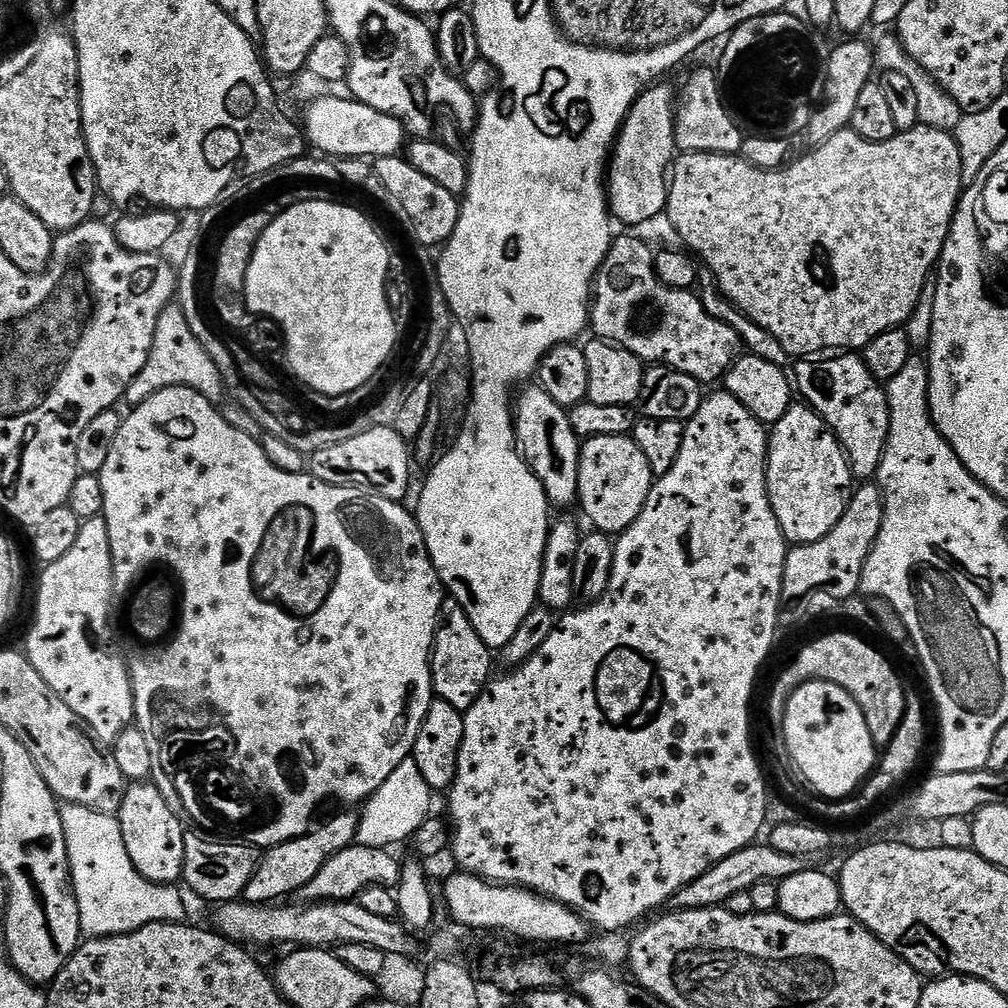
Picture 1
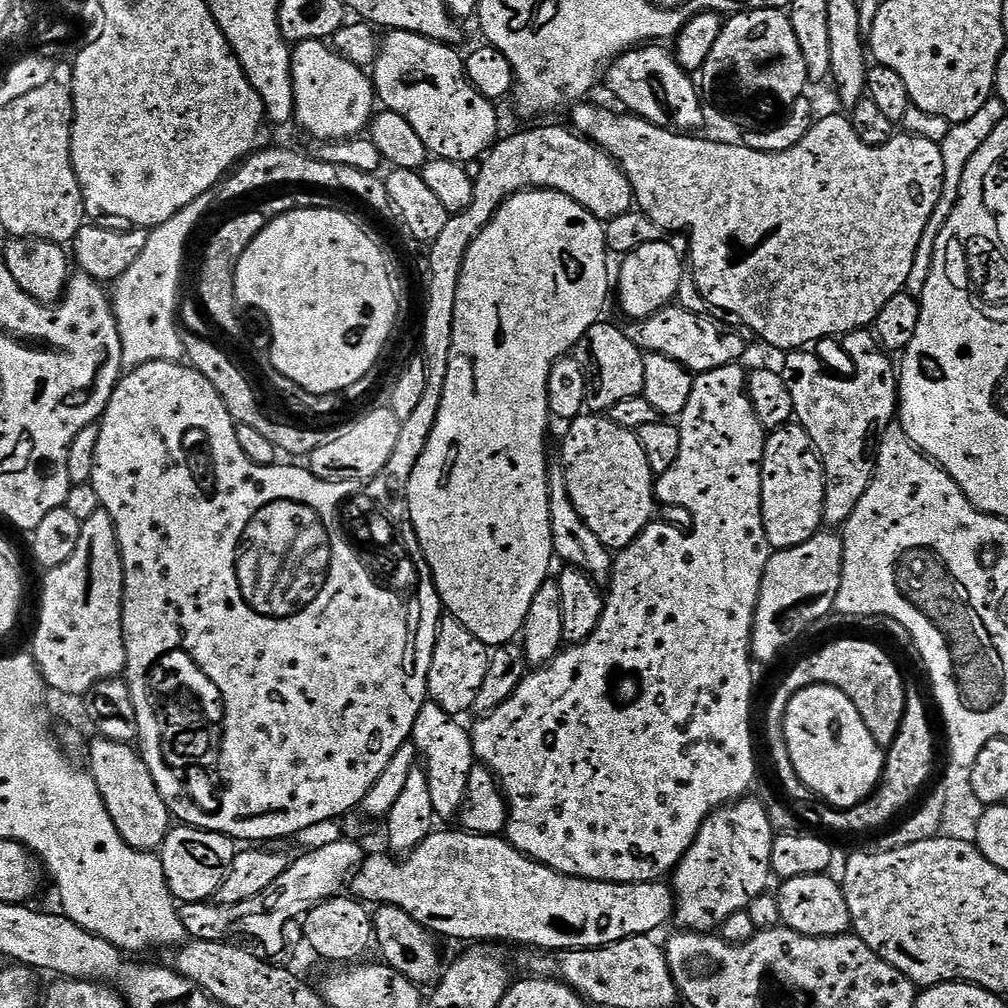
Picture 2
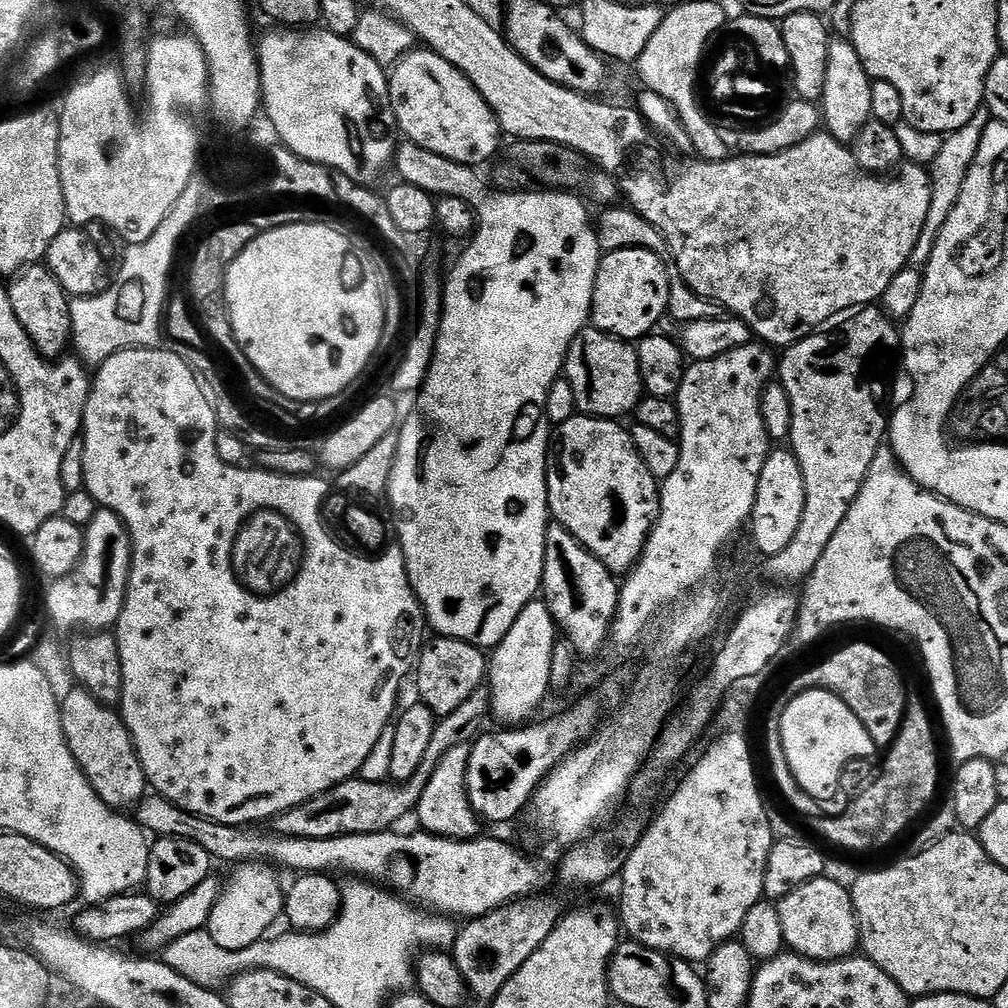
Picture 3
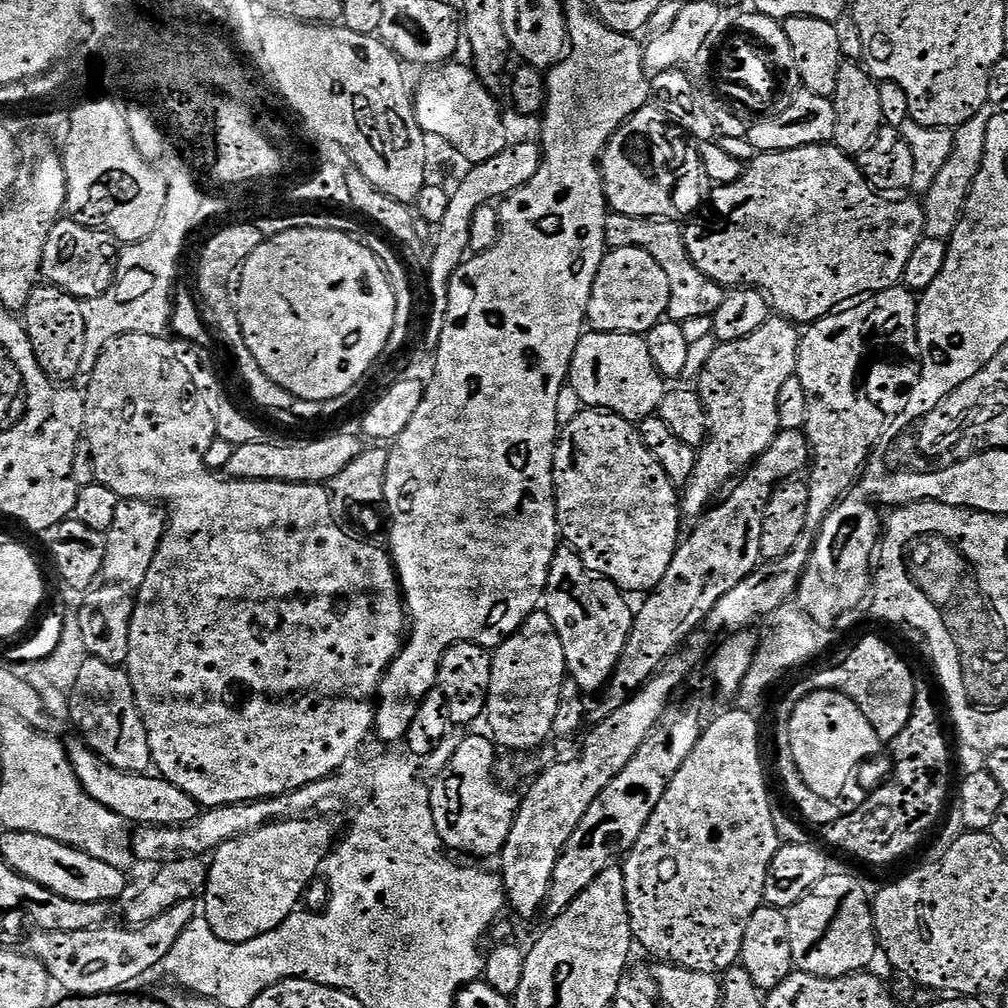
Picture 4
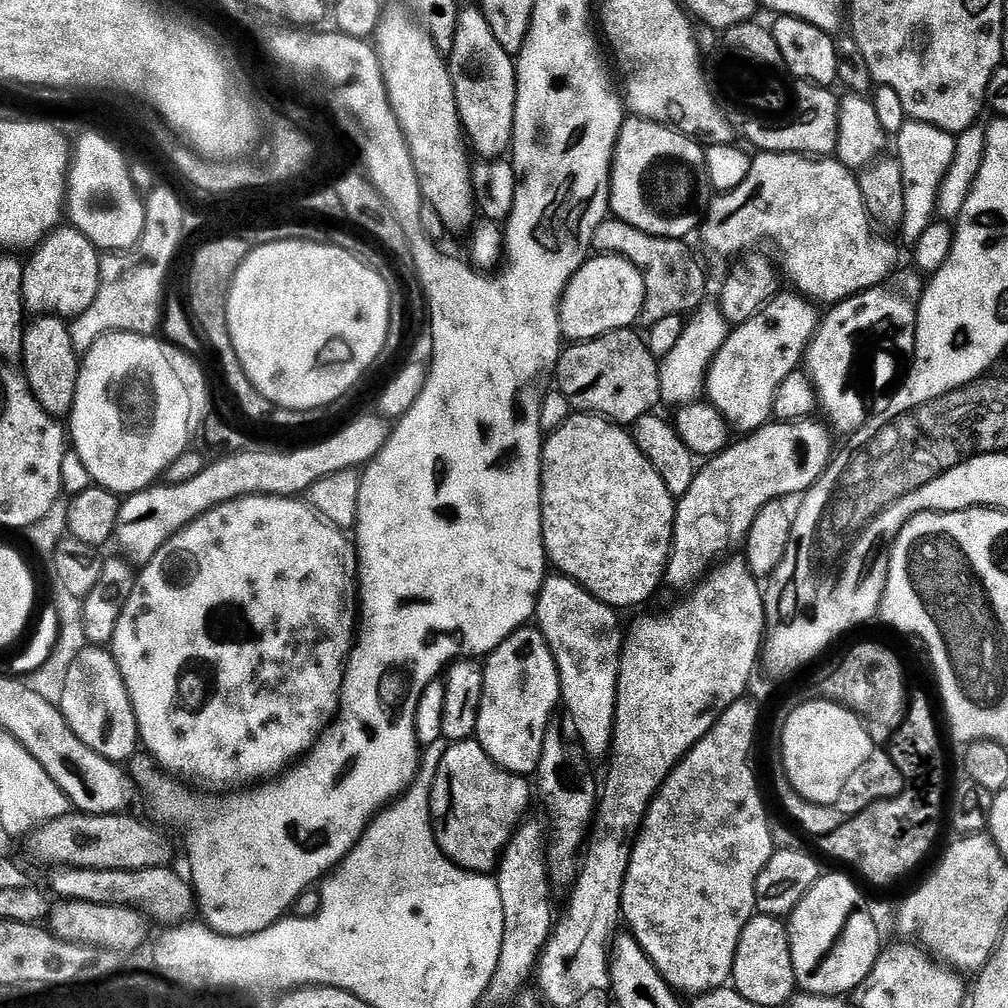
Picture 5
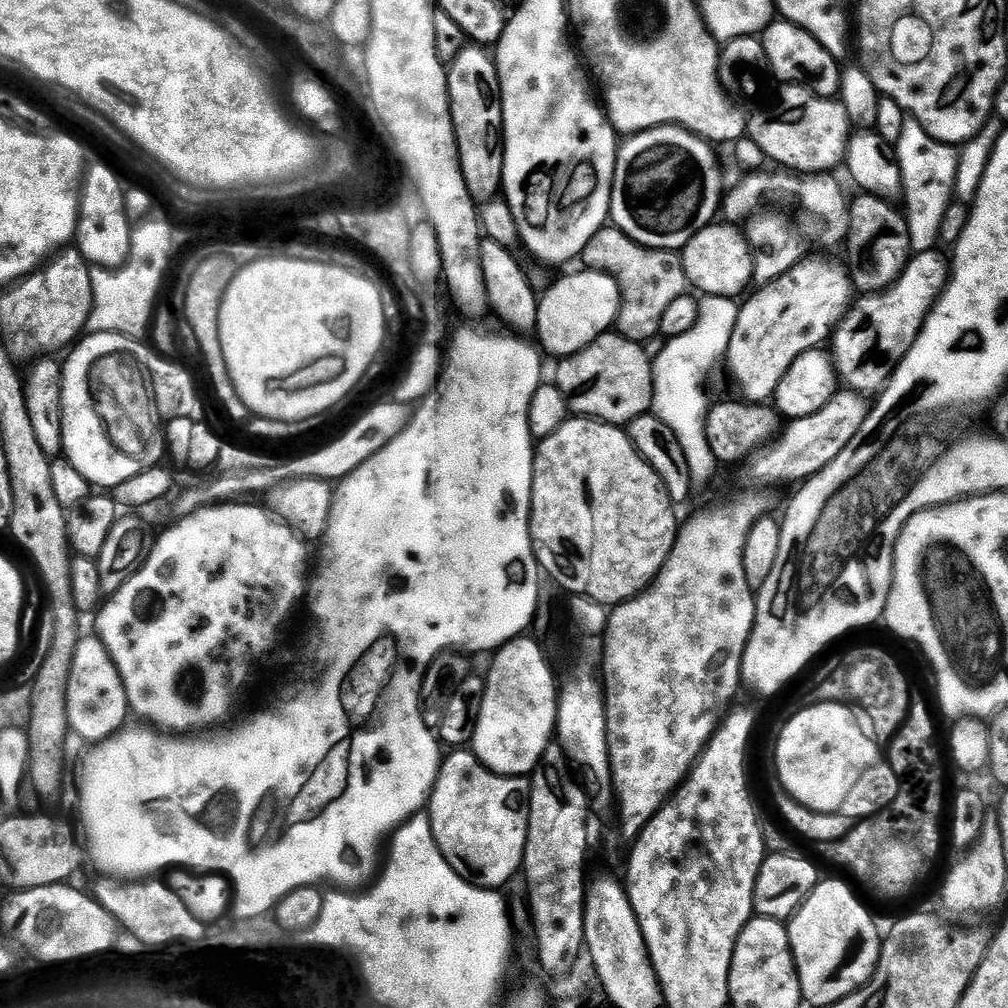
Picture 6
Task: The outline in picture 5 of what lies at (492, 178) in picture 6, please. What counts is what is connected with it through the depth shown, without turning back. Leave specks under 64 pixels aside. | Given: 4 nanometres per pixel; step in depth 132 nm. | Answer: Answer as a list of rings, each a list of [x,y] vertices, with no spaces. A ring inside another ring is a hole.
[[[461,11],[454,50],[450,53],[450,71],[454,98],[458,102],[460,124],[464,127],[467,143],[474,149],[475,155],[477,152],[484,160],[507,157],[512,146],[516,113],[516,62],[513,53],[506,51],[498,42],[498,38],[494,38],[494,32],[490,30],[486,18],[481,16],[479,11]]]

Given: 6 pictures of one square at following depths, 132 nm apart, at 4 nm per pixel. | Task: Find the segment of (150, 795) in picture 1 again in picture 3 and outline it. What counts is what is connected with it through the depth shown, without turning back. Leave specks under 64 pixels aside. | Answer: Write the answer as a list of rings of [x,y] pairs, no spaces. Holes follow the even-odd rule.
[[[76,686],[67,697],[60,700],[62,730],[68,740],[72,757],[80,765],[80,769],[84,771],[84,777],[92,784],[92,789],[102,798],[102,802],[106,802],[109,808],[128,810],[124,808],[130,807],[129,809],[131,809],[133,806],[139,805],[146,795],[144,767],[136,752],[132,735],[124,724],[123,715],[115,707],[107,708],[104,704],[107,703],[101,697],[92,695],[83,686]]]

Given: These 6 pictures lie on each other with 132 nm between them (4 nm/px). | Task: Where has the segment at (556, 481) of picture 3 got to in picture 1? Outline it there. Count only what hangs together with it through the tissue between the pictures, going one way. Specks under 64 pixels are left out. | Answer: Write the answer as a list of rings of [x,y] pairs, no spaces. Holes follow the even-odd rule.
[[[595,436],[581,443],[578,466],[578,508],[584,511],[585,518],[593,524],[591,527],[597,533],[619,534],[626,531],[638,518],[638,514],[642,514],[653,483],[650,462],[646,462],[646,454],[638,450],[636,441],[631,436]]]

